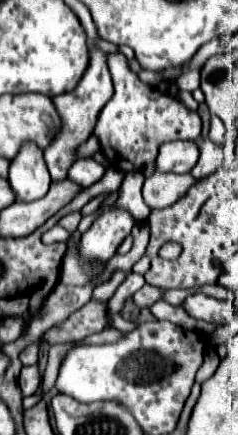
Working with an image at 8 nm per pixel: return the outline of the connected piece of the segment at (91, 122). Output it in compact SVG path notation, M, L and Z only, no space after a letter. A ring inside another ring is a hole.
M91 47L91 61L79 85L71 93L53 97L55 109L59 111L59 117L63 119L63 131L59 131L59 139L55 139L55 143L51 143L51 147L47 147L45 151L45 163L49 167L53 181L67 177L69 168L78 159L77 148L91 137L93 127L97 123L97 115L103 109L103 105L111 99L111 95L113 95L113 85L111 85L111 75L105 63L105 53Z

